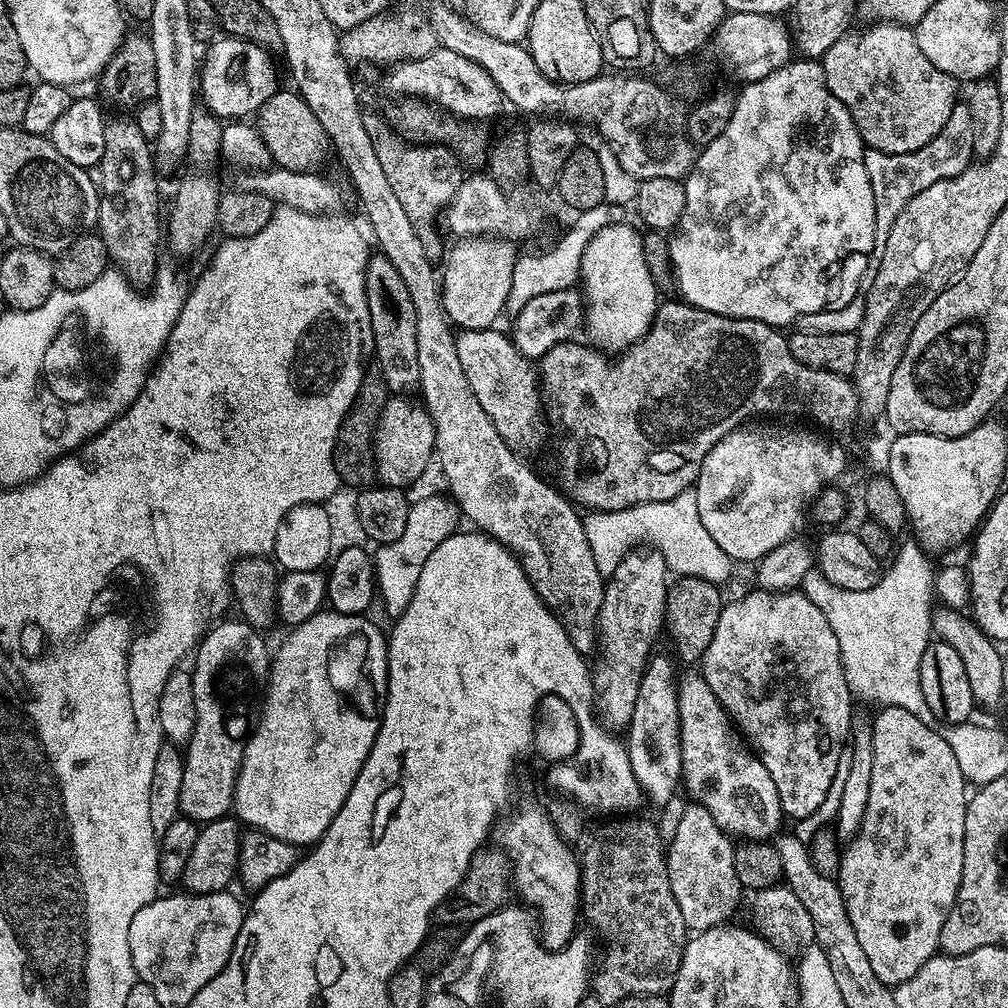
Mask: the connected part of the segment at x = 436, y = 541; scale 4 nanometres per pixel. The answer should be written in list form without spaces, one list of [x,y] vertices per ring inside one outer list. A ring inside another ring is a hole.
[[[428,496],[425,500],[420,500],[411,505],[408,509],[406,518],[406,530],[402,530],[402,538],[394,542],[377,547],[374,552],[374,571],[376,573],[376,583],[378,585],[379,603],[384,603],[384,608],[389,612],[392,618],[400,616],[410,606],[410,598],[414,598],[414,586],[418,586],[418,574],[422,574],[422,566],[426,566],[426,558],[434,554],[434,550],[441,544],[445,538],[457,531],[456,524],[462,520],[462,513],[457,507],[454,499],[444,496]]]

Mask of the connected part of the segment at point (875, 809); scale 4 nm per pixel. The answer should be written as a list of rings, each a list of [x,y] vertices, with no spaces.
[[[880,708],[877,716],[871,717],[873,732],[873,756],[871,767],[870,792],[866,803],[865,817],[861,828],[852,840],[847,841],[843,849],[838,871],[840,893],[846,902],[846,914],[850,914],[850,922],[854,926],[854,934],[858,934],[858,946],[862,946],[866,958],[870,958],[870,967],[874,970],[874,978],[878,982],[895,986],[914,978],[931,956],[937,955],[940,948],[942,926],[946,926],[946,918],[956,901],[958,886],[962,882],[962,858],[964,857],[964,831],[966,830],[966,806],[969,789],[962,774],[962,766],[958,766],[958,758],[954,758],[954,750],[950,750],[950,742],[946,742],[943,731],[939,727],[922,722],[910,710],[901,708]]]

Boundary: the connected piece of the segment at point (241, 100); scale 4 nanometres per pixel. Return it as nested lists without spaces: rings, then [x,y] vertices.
[[[227,34],[213,39],[207,47],[208,53],[205,56],[203,53],[198,68],[198,92],[202,104],[204,102],[203,107],[224,122],[233,118],[248,118],[259,112],[266,98],[278,90],[276,68],[268,57],[269,49]]]

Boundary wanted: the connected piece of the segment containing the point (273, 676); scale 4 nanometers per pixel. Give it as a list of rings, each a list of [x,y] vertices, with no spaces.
[[[321,610],[306,622],[295,625],[289,631],[292,633],[281,642],[280,649],[277,652],[275,649],[268,669],[268,690],[262,696],[260,721],[256,731],[248,740],[247,746],[244,747],[244,761],[240,764],[236,789],[232,795],[235,819],[245,825],[248,823],[249,829],[264,832],[273,840],[281,840],[287,844],[312,846],[326,834],[330,822],[334,822],[334,814],[338,814],[338,810],[342,810],[342,802],[346,802],[346,794],[350,794],[350,786],[354,786],[354,778],[358,778],[358,774],[374,746],[374,738],[380,729],[384,711],[384,698],[388,694],[388,641],[385,633],[383,631],[380,633],[379,626],[371,624],[367,620],[368,618],[364,614],[351,616],[341,612]]]

